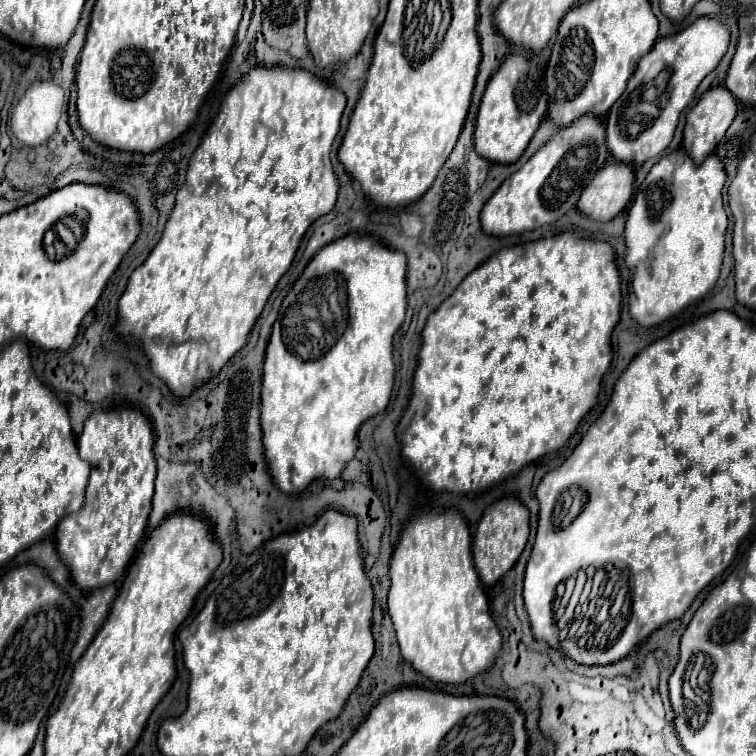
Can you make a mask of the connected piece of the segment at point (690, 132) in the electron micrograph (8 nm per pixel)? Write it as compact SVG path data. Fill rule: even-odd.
M714 86L704 92L698 104L686 116L684 150L700 164L710 152L714 152L718 140L726 134L736 116L736 100L724 86Z

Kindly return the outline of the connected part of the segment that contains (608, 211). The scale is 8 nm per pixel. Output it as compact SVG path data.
M614 162L596 172L594 180L584 188L578 210L598 222L616 218L630 202L634 186L634 168L630 164Z

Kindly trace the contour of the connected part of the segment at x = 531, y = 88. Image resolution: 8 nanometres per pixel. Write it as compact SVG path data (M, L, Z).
M522 54L508 56L490 78L480 102L476 132L474 132L476 152L490 162L500 162L500 164L516 162L526 150L534 132L538 130L538 124L546 116L546 110L548 110L548 94L546 94L544 70Z

